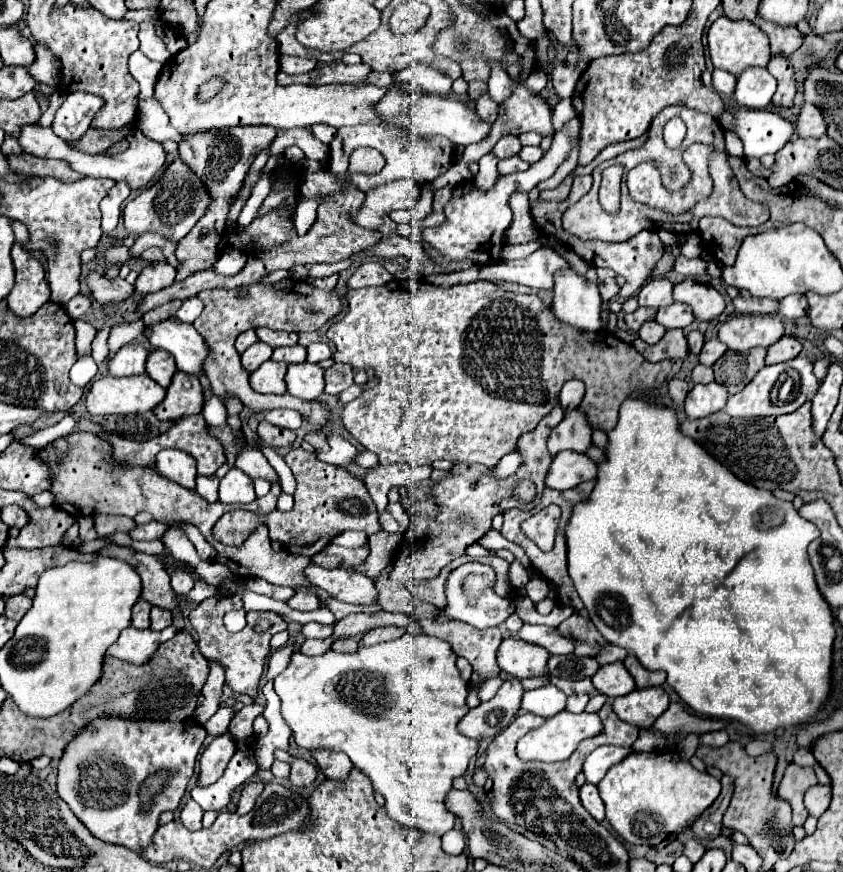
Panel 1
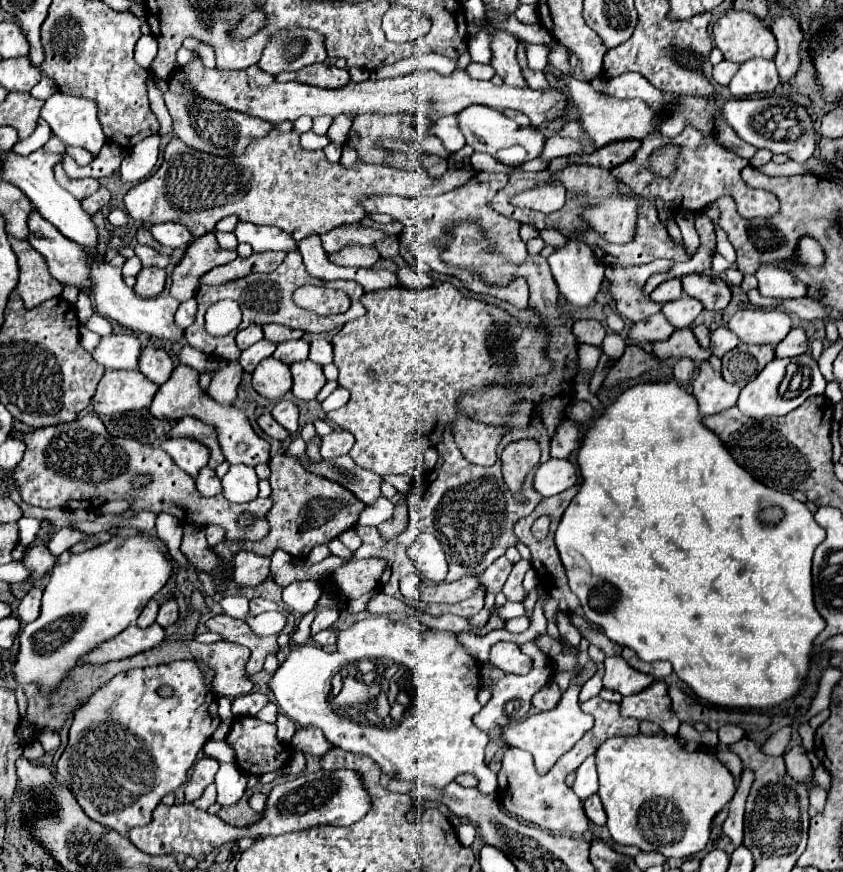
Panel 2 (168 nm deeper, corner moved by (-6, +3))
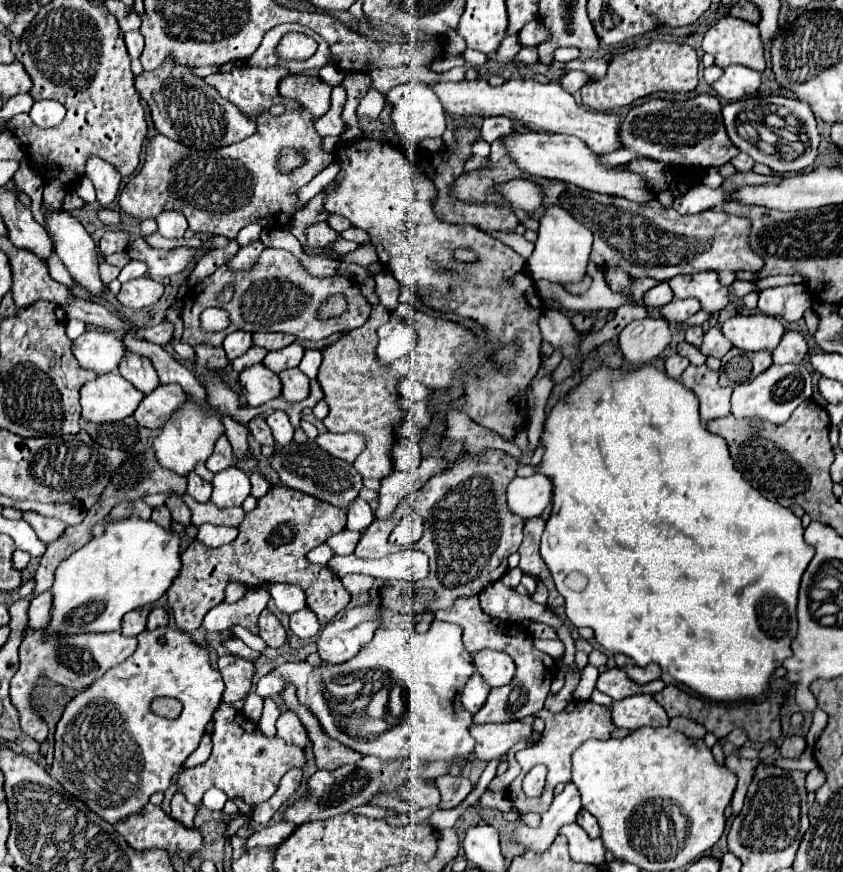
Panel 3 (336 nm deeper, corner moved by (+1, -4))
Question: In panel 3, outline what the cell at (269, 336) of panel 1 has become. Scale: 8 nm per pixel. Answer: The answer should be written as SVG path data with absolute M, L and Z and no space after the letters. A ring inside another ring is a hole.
M253 334L253 344L267 350L281 350L293 342L295 338L291 334Z

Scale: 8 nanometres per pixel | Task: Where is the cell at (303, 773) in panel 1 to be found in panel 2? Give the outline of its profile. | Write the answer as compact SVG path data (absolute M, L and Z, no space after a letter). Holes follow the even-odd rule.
M278 715L276 726L279 741L282 743L290 743L294 733L296 732L295 723L284 715Z

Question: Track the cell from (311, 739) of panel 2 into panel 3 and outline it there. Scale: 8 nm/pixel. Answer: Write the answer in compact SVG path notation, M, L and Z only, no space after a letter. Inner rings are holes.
M291 710L283 712L275 726L277 726L277 736L283 738L287 744L295 744L301 748L305 748L309 744L309 736L305 732L305 726L301 724L301 720L297 718L295 712L291 712Z

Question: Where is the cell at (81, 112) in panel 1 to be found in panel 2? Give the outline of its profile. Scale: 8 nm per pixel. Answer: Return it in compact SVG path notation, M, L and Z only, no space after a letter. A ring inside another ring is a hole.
M54 93L46 99L40 117L66 145L78 145L98 155L100 147L106 143L96 115L96 103L86 97Z

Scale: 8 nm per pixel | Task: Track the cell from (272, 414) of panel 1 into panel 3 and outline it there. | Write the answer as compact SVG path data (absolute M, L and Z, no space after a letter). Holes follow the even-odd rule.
M275 410L275 412L267 414L265 420L267 420L277 444L289 444L293 440L293 426L291 426L291 422L289 422L285 412Z

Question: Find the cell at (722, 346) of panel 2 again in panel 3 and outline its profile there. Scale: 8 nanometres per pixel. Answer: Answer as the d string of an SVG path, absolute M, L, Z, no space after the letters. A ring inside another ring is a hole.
M709 328L709 332L703 338L701 344L701 352L705 356L715 356L715 358L723 358L729 350L731 350L731 342L723 336L723 332L719 328Z

